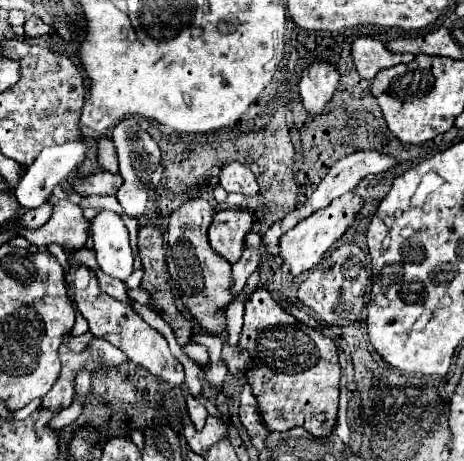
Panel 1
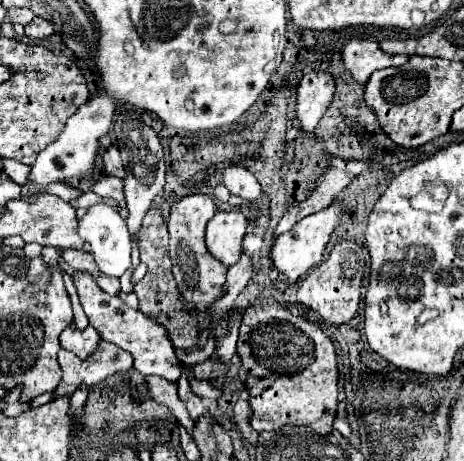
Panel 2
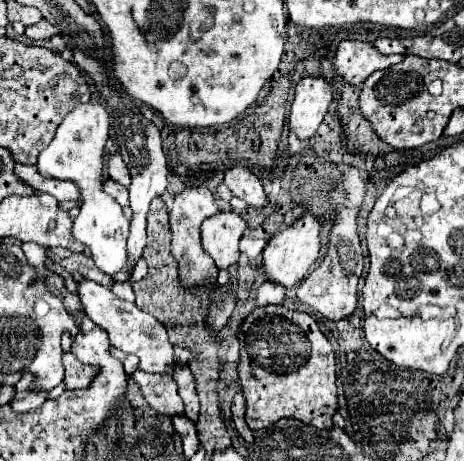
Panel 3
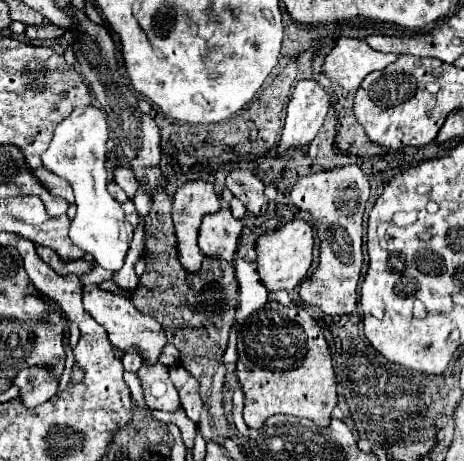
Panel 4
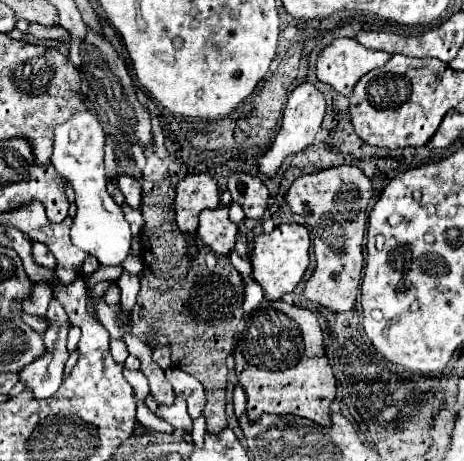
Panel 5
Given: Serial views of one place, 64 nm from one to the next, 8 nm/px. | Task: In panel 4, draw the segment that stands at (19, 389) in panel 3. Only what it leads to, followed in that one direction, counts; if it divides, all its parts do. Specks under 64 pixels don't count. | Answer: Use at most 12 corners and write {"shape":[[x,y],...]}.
{"shape":[[44,366],[18,372],[18,400],[36,408],[56,394],[58,380]]}

